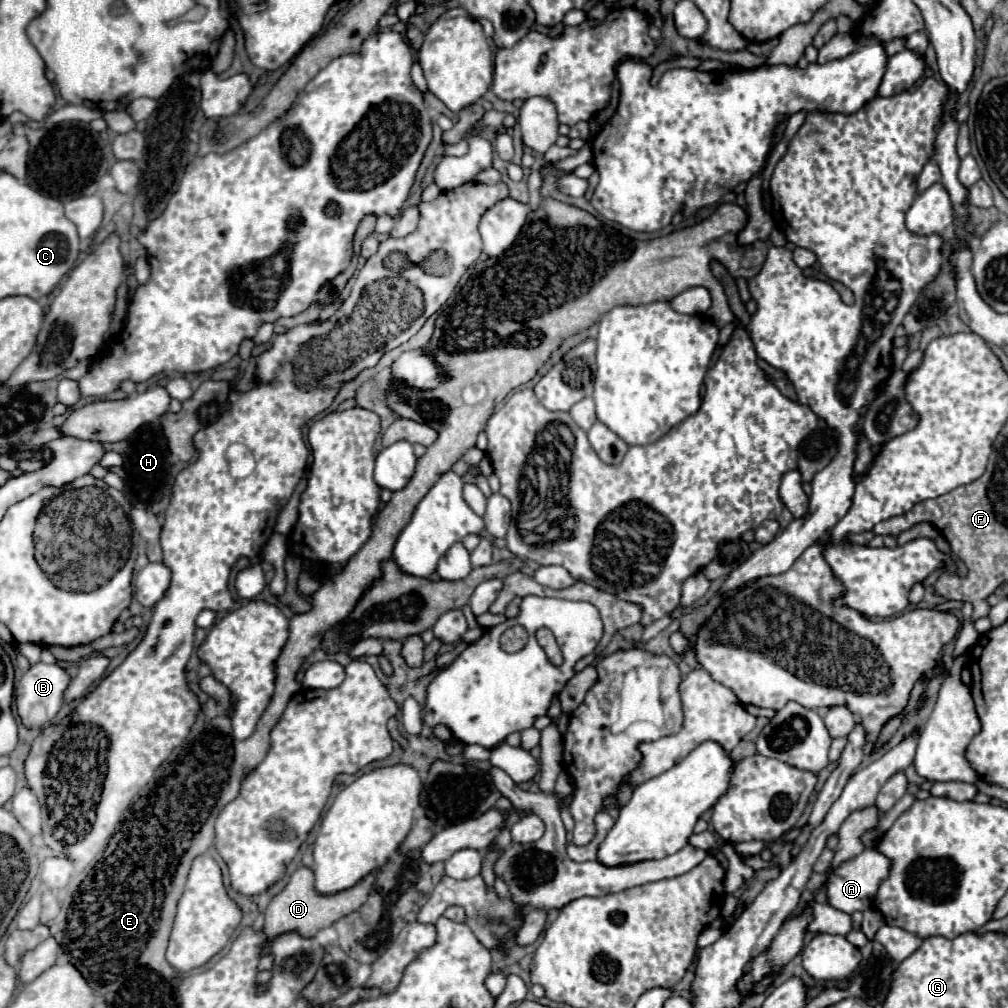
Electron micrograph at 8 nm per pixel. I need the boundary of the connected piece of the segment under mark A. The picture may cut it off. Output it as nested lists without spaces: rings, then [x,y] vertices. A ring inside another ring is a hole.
[[[867,848],[863,850],[857,858],[841,864],[837,868],[837,872],[833,872],[827,880],[827,896],[829,896],[829,904],[837,910],[843,910],[847,914],[857,912],[857,910],[867,910],[873,904],[873,896],[877,894],[877,888],[881,884],[881,880],[889,878],[889,868],[891,868],[891,860],[887,856],[883,856],[881,852],[877,852],[875,848]]]

